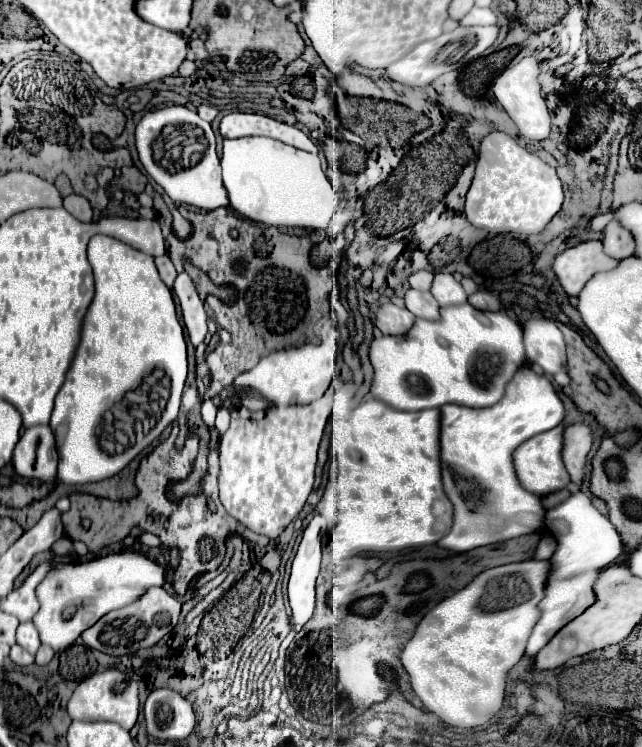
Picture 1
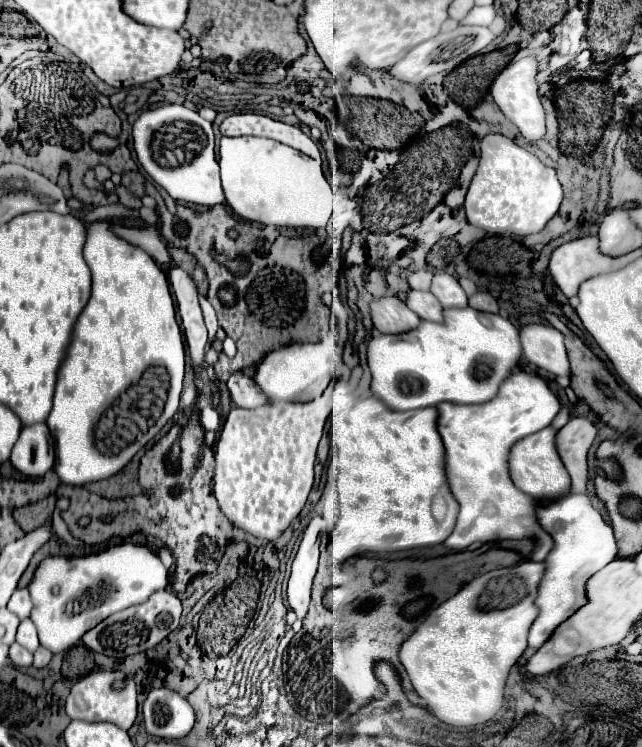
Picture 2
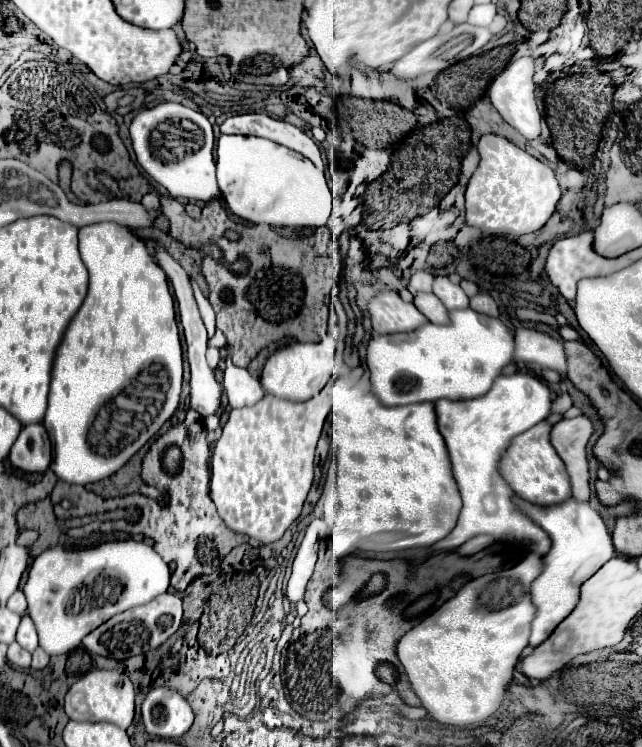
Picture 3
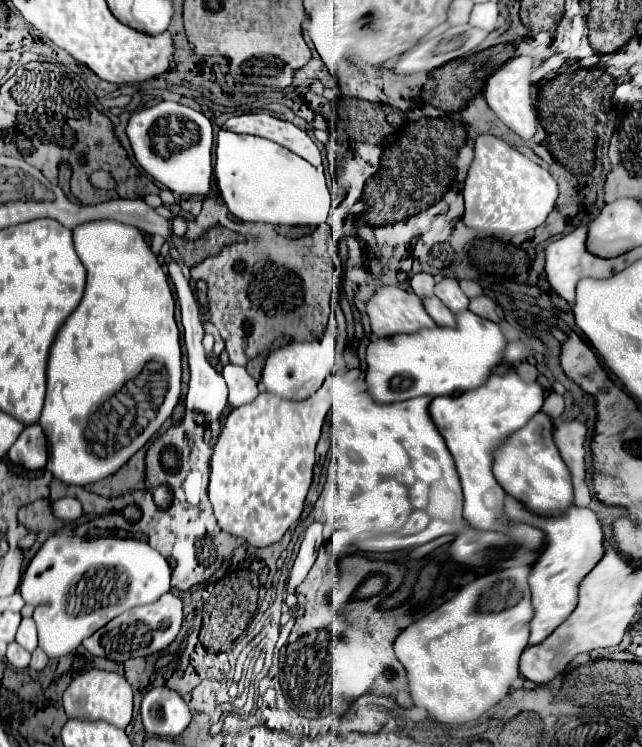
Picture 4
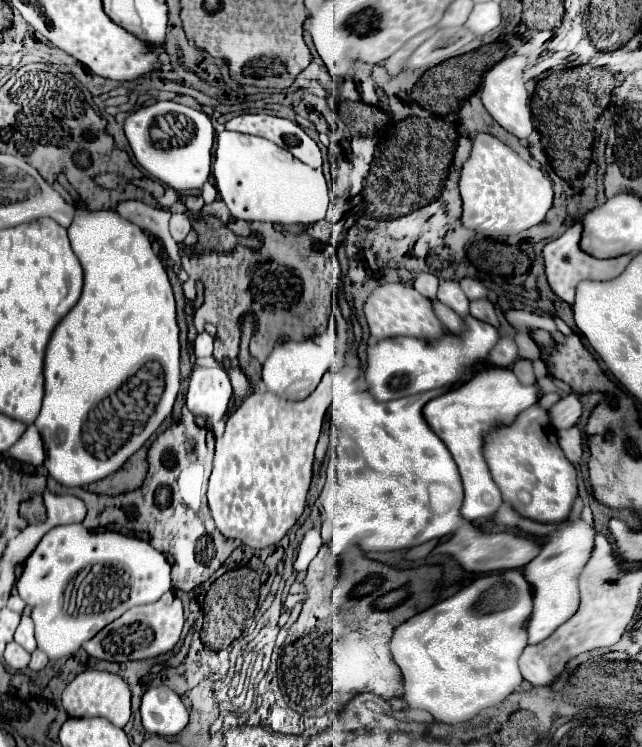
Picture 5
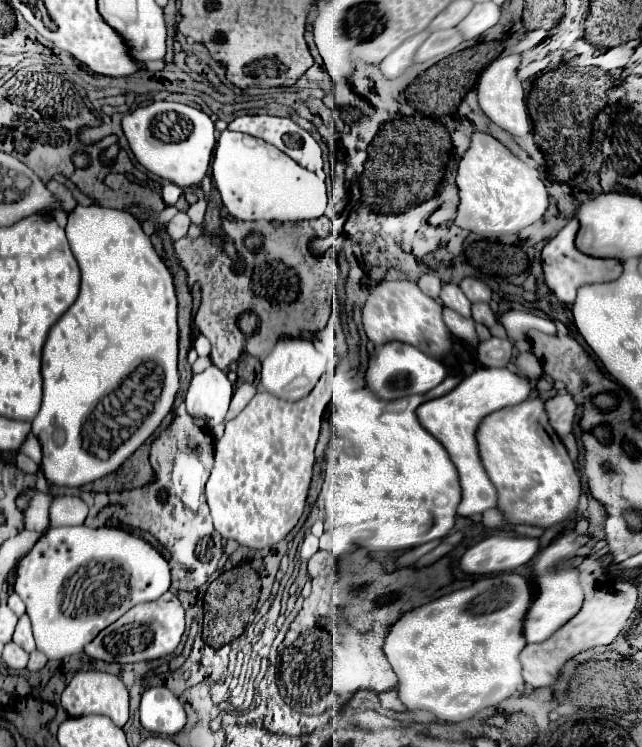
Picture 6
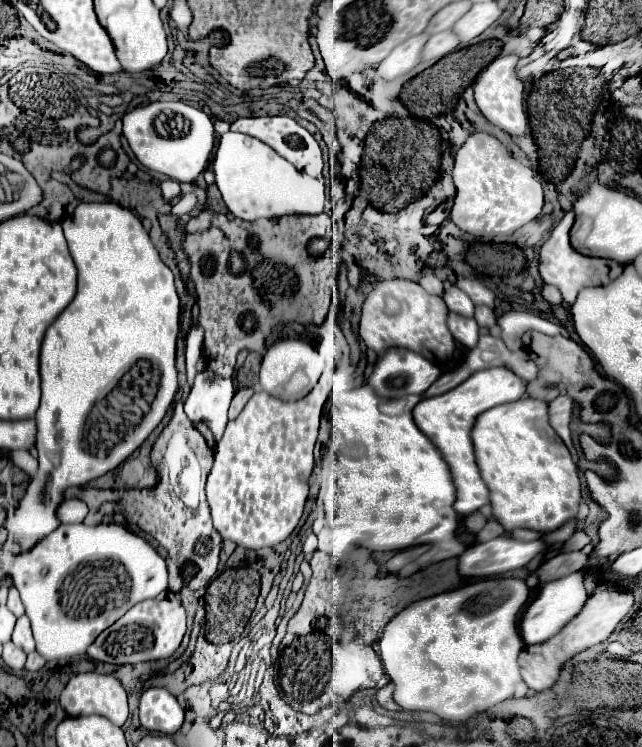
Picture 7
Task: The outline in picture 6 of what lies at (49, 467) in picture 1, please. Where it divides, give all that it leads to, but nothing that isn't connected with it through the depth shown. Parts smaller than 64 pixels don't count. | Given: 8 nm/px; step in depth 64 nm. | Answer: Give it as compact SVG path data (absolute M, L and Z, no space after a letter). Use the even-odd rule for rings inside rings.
M30 434L30 436L28 436L28 440L20 446L20 450L22 450L24 454L28 454L34 462L38 462L38 464L40 464L40 444L38 444L38 440L34 438L34 434Z

